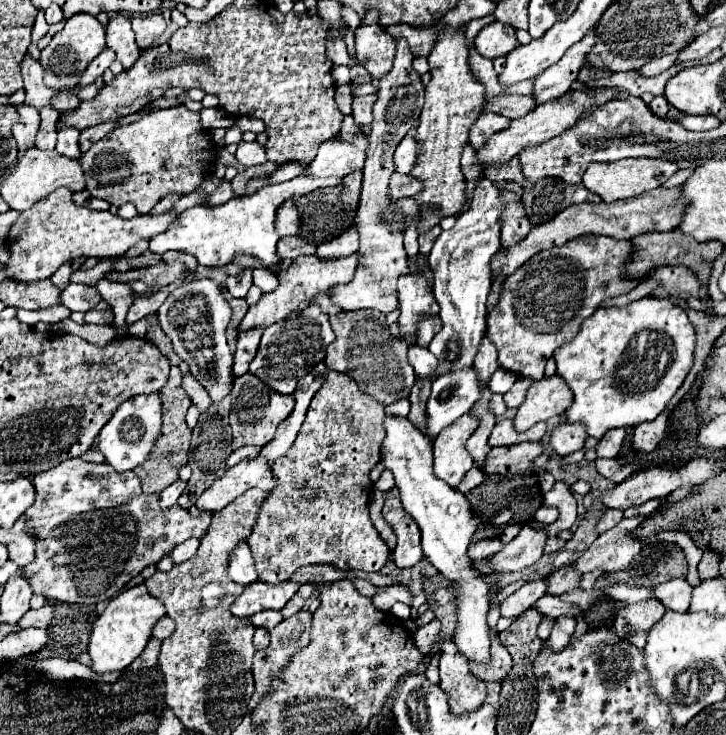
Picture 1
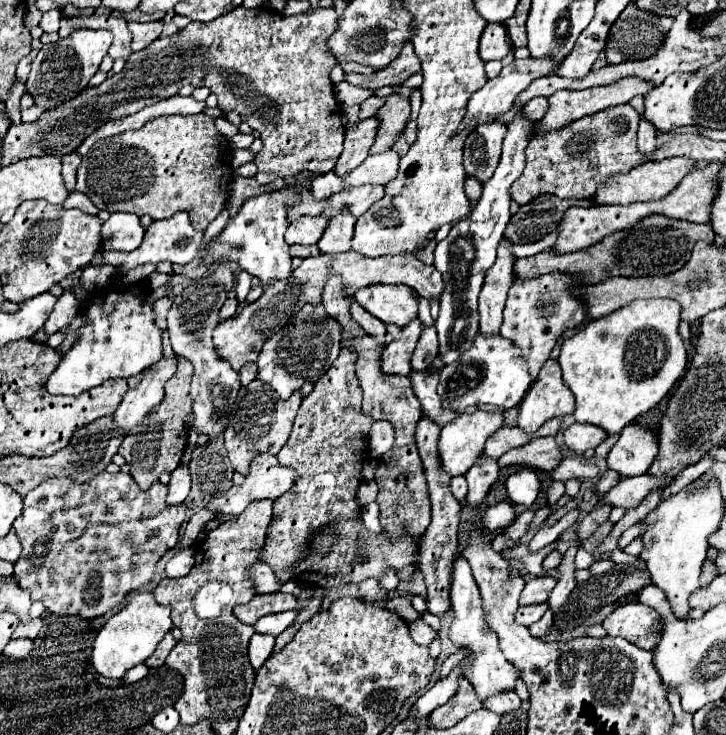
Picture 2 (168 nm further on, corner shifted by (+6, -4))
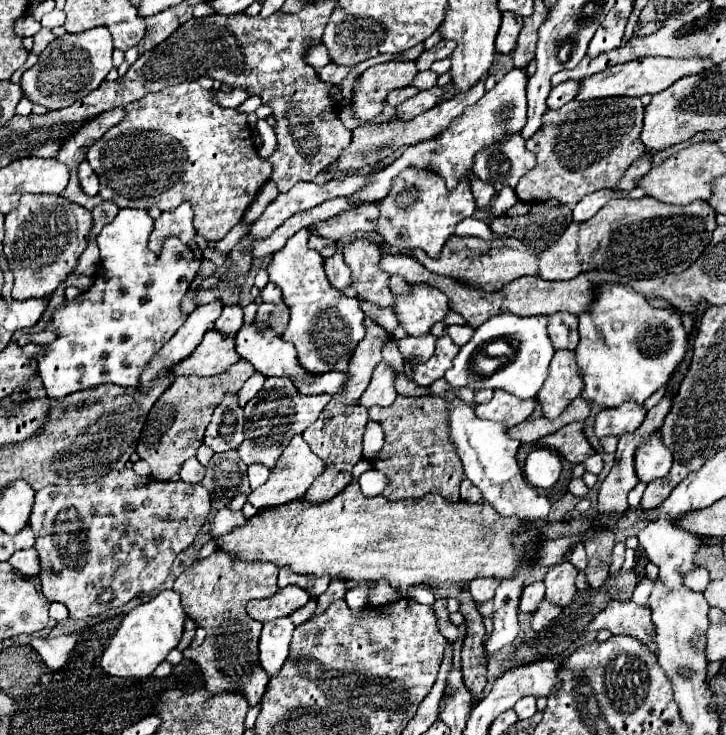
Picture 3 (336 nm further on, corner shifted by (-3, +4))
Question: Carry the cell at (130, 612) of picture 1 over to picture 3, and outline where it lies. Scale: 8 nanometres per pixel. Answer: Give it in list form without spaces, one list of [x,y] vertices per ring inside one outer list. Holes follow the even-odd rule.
[[[164,589],[146,603],[134,607],[118,627],[110,645],[102,655],[102,669],[114,677],[148,677],[172,651],[184,629],[184,611],[180,605],[180,595],[176,591]]]

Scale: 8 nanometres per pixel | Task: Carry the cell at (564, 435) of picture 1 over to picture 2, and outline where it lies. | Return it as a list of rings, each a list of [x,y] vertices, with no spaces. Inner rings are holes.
[[[573,423],[565,431],[567,447],[579,455],[583,455],[587,449],[595,449],[605,439],[607,439],[607,431],[595,425],[587,425],[587,423]]]

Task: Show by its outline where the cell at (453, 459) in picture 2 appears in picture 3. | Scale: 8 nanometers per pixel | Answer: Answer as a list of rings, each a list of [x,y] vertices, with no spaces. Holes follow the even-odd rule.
[[[494,391],[494,397],[486,405],[476,405],[474,411],[480,419],[494,419],[506,427],[522,423],[536,409],[536,399],[518,399],[506,391]]]

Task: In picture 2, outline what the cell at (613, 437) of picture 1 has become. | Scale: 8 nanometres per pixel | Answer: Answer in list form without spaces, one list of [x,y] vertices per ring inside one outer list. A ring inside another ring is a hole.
[[[627,425],[621,431],[619,441],[607,455],[607,465],[619,471],[623,479],[637,477],[649,471],[655,455],[657,455],[655,435],[641,425]]]

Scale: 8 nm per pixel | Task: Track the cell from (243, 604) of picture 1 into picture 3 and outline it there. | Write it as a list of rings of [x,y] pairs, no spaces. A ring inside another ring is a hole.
[[[284,587],[284,589],[278,589],[276,595],[272,595],[272,597],[252,599],[246,605],[246,611],[248,611],[248,615],[252,619],[256,619],[260,623],[268,623],[272,619],[286,617],[292,611],[304,607],[308,603],[308,599],[310,599],[310,595],[304,589],[300,589],[300,587]]]

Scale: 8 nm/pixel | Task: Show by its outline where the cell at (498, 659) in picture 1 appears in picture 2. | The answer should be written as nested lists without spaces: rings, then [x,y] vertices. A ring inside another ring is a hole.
[[[503,693],[503,695],[495,695],[495,699],[487,701],[487,709],[497,713],[497,715],[507,715],[513,713],[521,707],[521,699],[517,693]]]

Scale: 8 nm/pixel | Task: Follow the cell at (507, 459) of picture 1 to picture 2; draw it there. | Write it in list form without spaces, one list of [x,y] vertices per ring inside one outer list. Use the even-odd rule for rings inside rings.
[[[537,437],[523,447],[515,447],[499,457],[499,467],[509,465],[525,465],[531,469],[553,471],[561,463],[563,455],[555,437]]]

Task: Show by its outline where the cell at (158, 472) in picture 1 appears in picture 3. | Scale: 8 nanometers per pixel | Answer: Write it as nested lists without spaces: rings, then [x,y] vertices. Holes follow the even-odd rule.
[[[238,361],[226,373],[216,377],[198,377],[198,375],[180,375],[154,403],[150,415],[144,423],[142,435],[136,445],[136,453],[140,459],[148,461],[152,469],[152,477],[158,481],[168,481],[174,473],[180,471],[182,463],[196,455],[204,439],[204,429],[210,423],[210,415],[214,407],[222,401],[226,391],[240,391],[244,381],[254,375],[254,367],[248,361]]]

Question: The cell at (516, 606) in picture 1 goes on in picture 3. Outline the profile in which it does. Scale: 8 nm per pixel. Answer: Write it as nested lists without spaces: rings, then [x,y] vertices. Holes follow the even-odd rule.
[[[570,561],[550,567],[542,579],[546,585],[546,601],[556,603],[560,607],[566,607],[568,603],[572,603],[576,595],[574,579],[576,579],[576,567]]]

